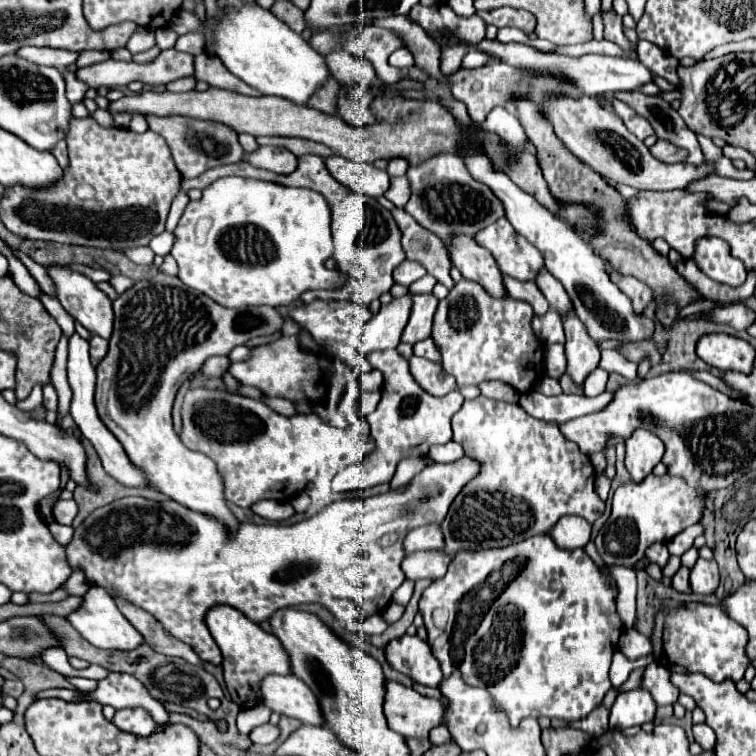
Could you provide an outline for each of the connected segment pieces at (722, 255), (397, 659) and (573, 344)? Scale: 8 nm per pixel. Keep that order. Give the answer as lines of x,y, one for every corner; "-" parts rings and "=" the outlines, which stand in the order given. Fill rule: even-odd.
698,238
692,260
706,276
716,282
740,286
746,280
746,268
730,254
730,246
726,246
722,238
=
404,634
402,638
388,642
384,654
394,670
410,676
418,684
438,688
438,682
442,682
438,660
432,656
428,642
418,636
=
570,314
570,318
564,318
564,330
566,330
566,374
572,378
576,386
582,386
586,376
598,368
600,362
600,350
594,340
586,334
584,324
576,318
576,314

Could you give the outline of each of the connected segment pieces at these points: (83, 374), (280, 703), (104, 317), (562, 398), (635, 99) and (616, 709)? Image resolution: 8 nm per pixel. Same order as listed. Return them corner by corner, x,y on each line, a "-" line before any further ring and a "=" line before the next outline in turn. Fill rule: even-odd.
76,332
70,336
70,354
68,354
68,382
72,388
72,404
70,404
70,414
76,422
76,426
80,428
82,436
86,436
90,440
90,444
96,448
104,470
114,476
118,482
122,482
124,486
132,486
132,488
148,488
146,482
146,474
142,474
142,470
138,470
128,454
124,452
122,444
118,442
118,438
104,426
104,422
98,418
96,414
96,406
94,406
94,384
96,384
96,372
94,366
90,362
90,354
88,354
88,342
84,338
80,338
=
266,674
260,682
262,704
272,712
298,718
304,724
322,724
316,696
296,674
=
50,266
48,274
52,276
52,280
56,284
58,300
64,306
64,310
74,320
78,320
90,334
96,334
96,336
102,336
102,338
108,340
110,334
112,334
112,320
114,320
110,298
90,278
82,276
80,272
72,272
72,270
64,268
64,266
=
530,390
526,394
520,394
520,406
534,418
544,420
544,422
568,422
580,416
586,416
590,412
598,412
602,410
608,402
610,402
612,394
610,392
602,392
596,398
588,398
588,396
568,396
568,394
560,394
560,396
544,396
538,390
=
638,90
636,92
614,92
614,96
624,100
640,116
644,116
652,124
654,134
660,140
668,140
674,146
686,150
688,156
686,156
686,160
682,160
682,164
702,166
702,162
706,162
704,154
700,150
700,144
696,140
696,134
686,126
686,122
680,118
680,114
670,108
668,102
664,102
658,96
646,96
=
628,690
620,692
612,710
610,710
610,728
624,730
630,726
640,726
652,722
656,704
646,690

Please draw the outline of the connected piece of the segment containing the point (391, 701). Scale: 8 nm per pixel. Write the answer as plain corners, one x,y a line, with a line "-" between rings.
386,682
384,714
388,726
404,738
428,738
430,730
442,724
444,706
428,696
418,694
398,682

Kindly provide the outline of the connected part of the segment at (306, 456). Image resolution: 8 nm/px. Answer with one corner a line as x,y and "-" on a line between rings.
188,390
182,404
182,422
182,442
190,450
214,460
218,474
222,474
226,500
240,508
250,508
264,498
290,502
308,482
318,480
322,474
332,476
342,466
360,462
374,448
372,438
354,436
346,428
330,426
314,412
282,418
264,402
226,390

